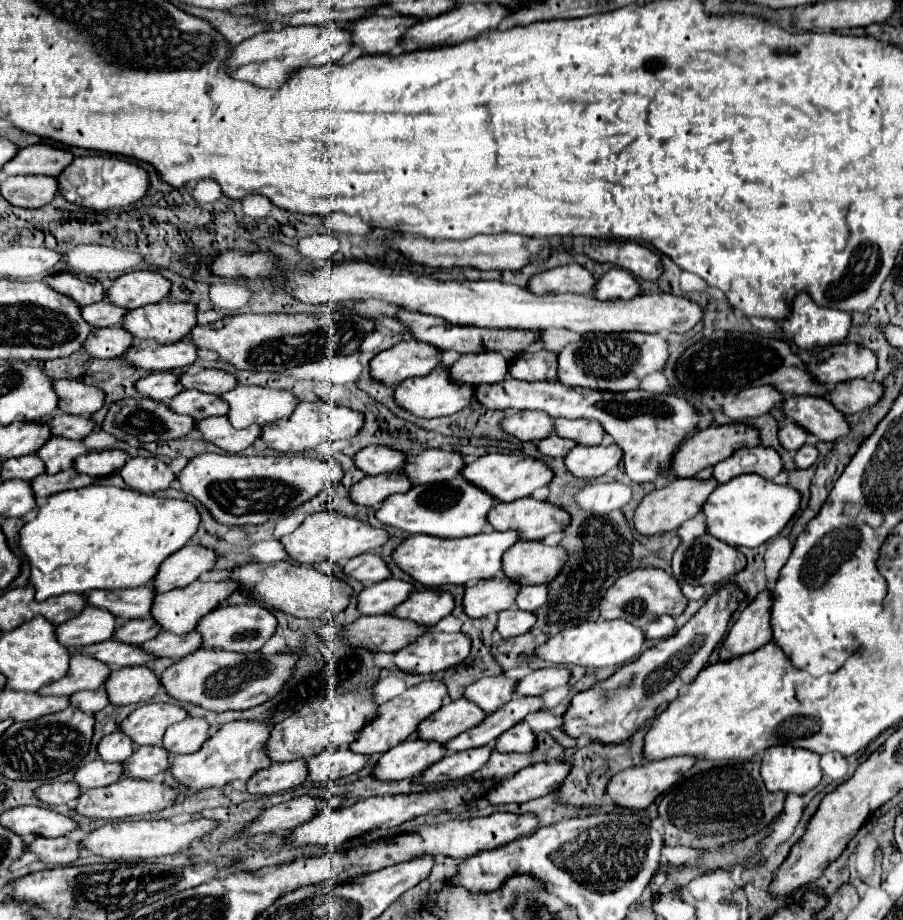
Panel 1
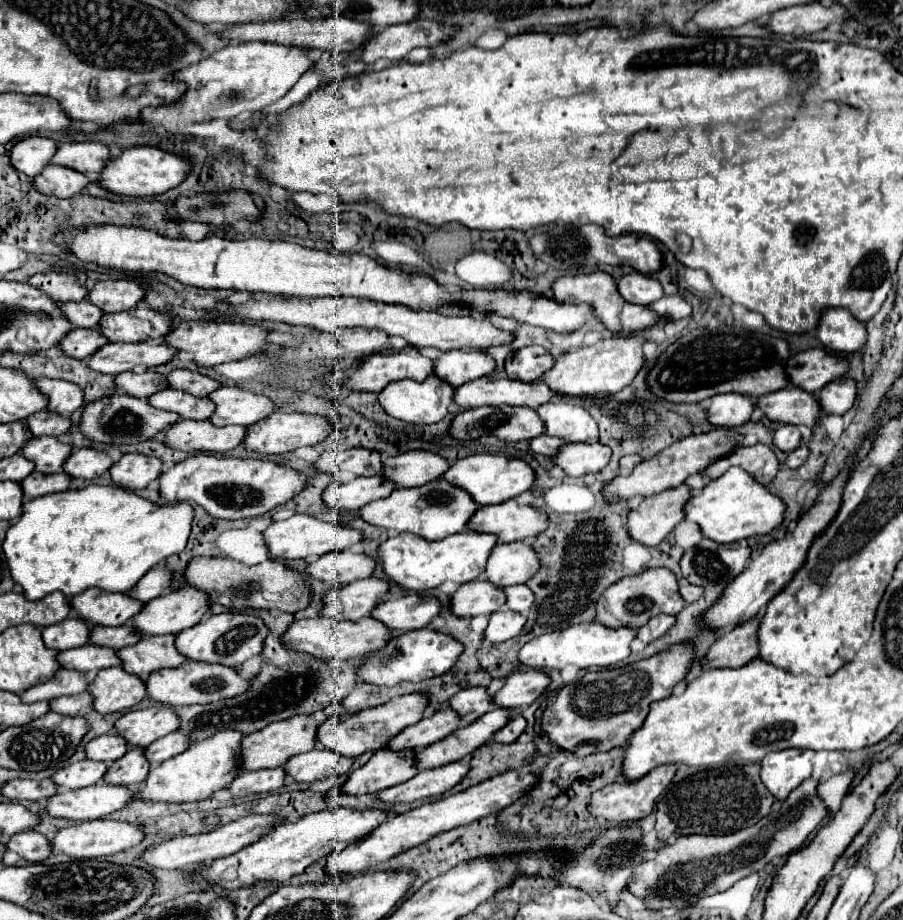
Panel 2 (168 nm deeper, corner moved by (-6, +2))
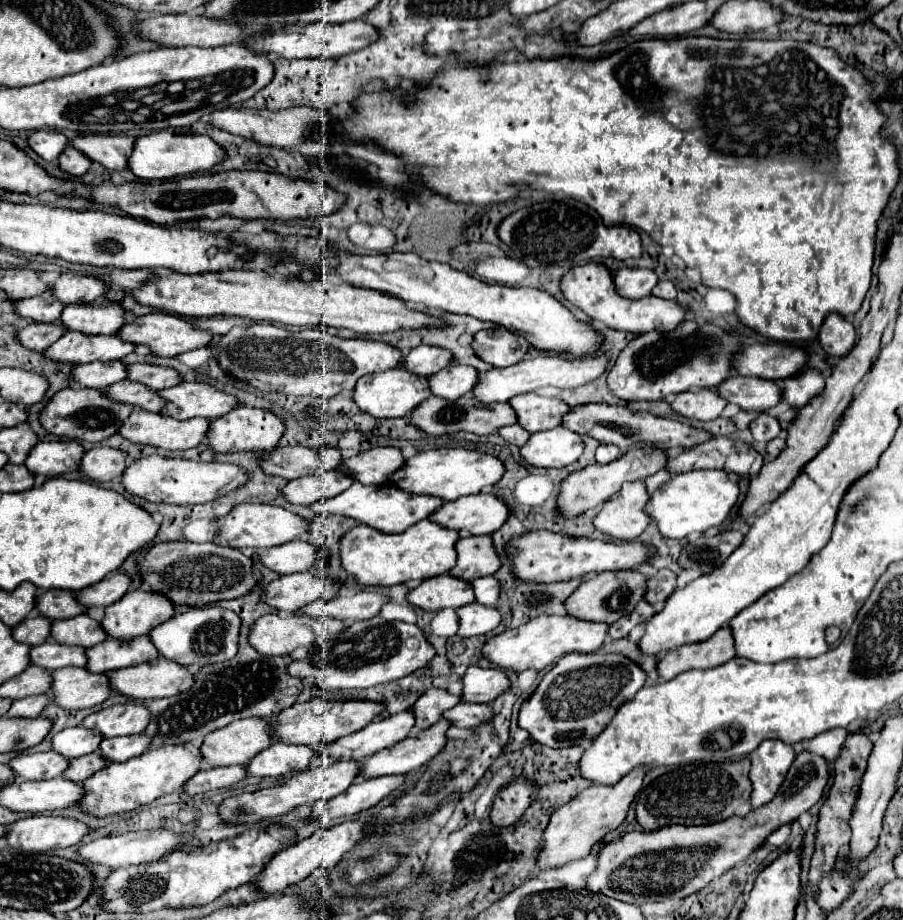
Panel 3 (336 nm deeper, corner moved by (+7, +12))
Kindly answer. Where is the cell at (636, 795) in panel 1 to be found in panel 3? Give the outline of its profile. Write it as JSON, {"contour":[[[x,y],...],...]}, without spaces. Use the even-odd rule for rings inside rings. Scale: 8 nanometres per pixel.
{"contour":[[[634,768],[626,778],[622,778],[618,784],[612,786],[590,786],[582,794],[578,794],[574,800],[570,800],[566,806],[558,808],[550,816],[550,824],[544,832],[544,846],[538,852],[538,866],[540,868],[558,868],[574,860],[582,860],[590,854],[592,846],[598,844],[608,832],[618,828],[630,808],[630,802],[643,788],[643,778],[646,768]]]}

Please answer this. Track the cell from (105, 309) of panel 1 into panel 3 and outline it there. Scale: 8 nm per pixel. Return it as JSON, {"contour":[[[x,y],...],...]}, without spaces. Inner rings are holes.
{"contour":[[[50,294],[26,298],[26,300],[16,300],[14,306],[16,306],[16,312],[20,318],[24,318],[24,320],[30,318],[32,322],[46,322],[46,324],[58,322],[60,314],[64,310],[64,304]]]}

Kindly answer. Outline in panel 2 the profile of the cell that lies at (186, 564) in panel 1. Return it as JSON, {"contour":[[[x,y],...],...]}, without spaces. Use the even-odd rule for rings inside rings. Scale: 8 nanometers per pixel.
{"contour":[[[157,566],[143,576],[137,586],[131,590],[133,598],[139,598],[141,602],[149,602],[161,594],[167,594],[173,584],[173,572],[167,566]]]}

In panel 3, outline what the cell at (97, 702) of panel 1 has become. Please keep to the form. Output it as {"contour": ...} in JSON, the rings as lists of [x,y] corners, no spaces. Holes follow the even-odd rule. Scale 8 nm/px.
{"contour":[[[48,694],[42,696],[28,696],[22,700],[14,700],[10,710],[8,710],[8,718],[36,718],[44,706],[48,706],[52,700]]]}

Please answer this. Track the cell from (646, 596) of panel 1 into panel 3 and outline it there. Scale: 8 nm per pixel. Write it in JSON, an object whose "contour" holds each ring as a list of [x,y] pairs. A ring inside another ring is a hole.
{"contour":[[[614,570],[614,572],[600,572],[594,574],[590,580],[582,582],[568,598],[566,598],[566,610],[574,618],[580,620],[592,620],[592,622],[604,622],[612,624],[618,618],[630,614],[634,606],[644,600],[646,592],[646,576],[636,570]]]}

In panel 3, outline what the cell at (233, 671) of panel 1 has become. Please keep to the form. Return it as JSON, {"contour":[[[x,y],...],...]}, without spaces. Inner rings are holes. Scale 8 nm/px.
{"contour":[[[152,660],[130,668],[106,672],[112,692],[134,700],[166,698],[184,692],[194,684],[194,674],[170,660]]]}

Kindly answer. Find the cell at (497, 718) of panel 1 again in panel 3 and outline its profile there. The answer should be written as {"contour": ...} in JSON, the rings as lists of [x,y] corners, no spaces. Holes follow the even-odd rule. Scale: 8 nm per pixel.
{"contour":[[[442,718],[438,720],[438,724],[422,732],[416,732],[408,736],[406,740],[390,748],[384,748],[382,752],[376,752],[374,756],[368,756],[362,762],[362,768],[356,780],[360,782],[360,780],[378,778],[378,776],[402,776],[422,766],[424,762],[428,762],[432,756],[436,756],[444,748],[446,744],[444,732],[448,730],[448,726],[450,722]]]}

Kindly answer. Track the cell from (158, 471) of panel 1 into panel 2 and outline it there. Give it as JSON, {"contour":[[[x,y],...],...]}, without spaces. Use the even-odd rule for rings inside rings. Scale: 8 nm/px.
{"contour":[[[125,454],[111,468],[111,480],[125,490],[141,490],[157,480],[163,472],[163,462],[145,454]]]}

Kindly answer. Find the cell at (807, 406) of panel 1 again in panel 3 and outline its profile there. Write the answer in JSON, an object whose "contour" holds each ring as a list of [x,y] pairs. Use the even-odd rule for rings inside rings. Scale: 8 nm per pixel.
{"contour":[[[736,374],[728,376],[714,390],[718,390],[718,394],[726,402],[736,404],[742,410],[764,412],[782,400],[782,390],[776,382],[746,378],[746,376],[736,376]]]}

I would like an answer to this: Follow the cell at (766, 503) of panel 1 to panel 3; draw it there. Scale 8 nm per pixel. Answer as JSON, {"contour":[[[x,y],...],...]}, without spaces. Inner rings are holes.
{"contour":[[[694,470],[672,476],[660,488],[654,490],[646,504],[646,514],[656,522],[658,530],[666,538],[686,538],[690,534],[702,534],[708,528],[720,526],[730,510],[736,506],[738,486],[722,470]]]}

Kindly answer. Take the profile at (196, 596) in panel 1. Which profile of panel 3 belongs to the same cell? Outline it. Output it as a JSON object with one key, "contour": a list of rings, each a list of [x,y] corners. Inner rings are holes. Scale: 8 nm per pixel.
{"contour":[[[132,590],[122,600],[106,606],[102,618],[102,628],[106,634],[116,640],[130,640],[142,634],[148,634],[158,624],[174,616],[172,602],[154,592]]]}

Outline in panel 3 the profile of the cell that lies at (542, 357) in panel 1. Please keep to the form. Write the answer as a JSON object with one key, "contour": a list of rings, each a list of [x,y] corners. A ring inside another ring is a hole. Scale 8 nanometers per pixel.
{"contour":[[[502,326],[476,332],[472,336],[470,346],[480,360],[496,368],[518,364],[530,348],[530,344],[522,340],[522,336],[514,336],[510,330]]]}

